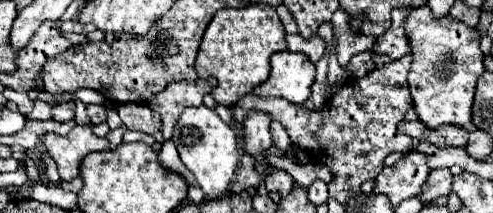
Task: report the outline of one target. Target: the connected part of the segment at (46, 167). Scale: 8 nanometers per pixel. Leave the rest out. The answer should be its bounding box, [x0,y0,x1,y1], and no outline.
[39,151,61,183]

